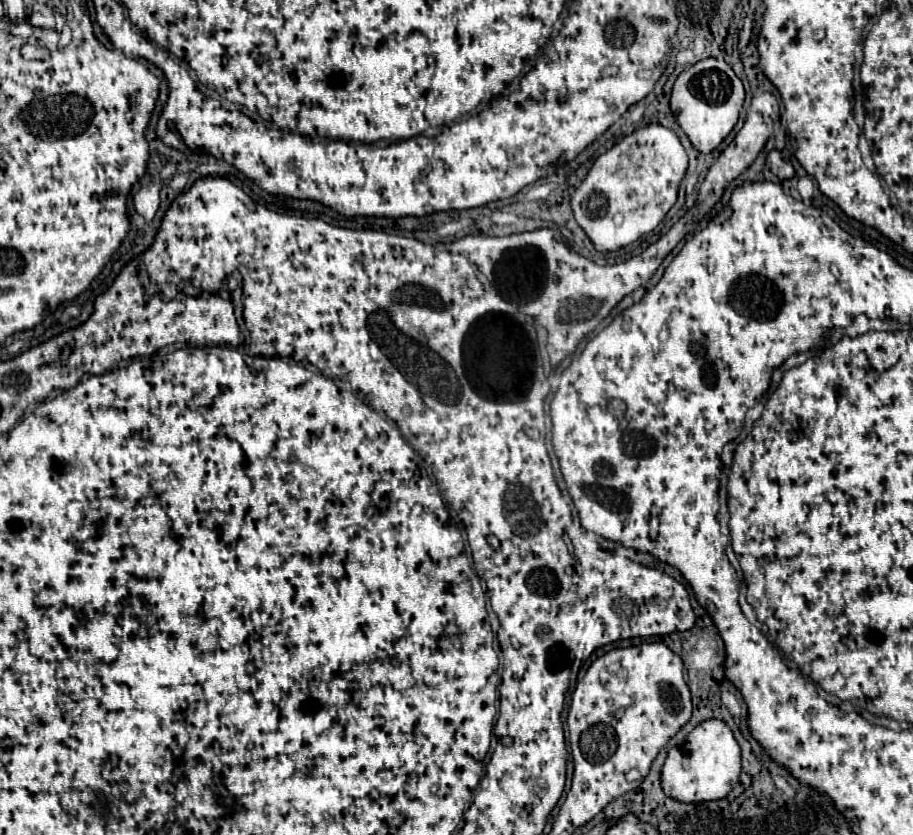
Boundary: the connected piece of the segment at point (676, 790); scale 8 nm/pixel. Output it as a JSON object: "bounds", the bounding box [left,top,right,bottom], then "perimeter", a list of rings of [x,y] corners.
{"bounds":[662,719,740,803],"perimeter":[[[720,719],[700,723],[680,747],[668,751],[662,767],[662,789],[668,797],[684,803],[704,803],[724,799],[740,775],[740,747],[730,727]]]}

